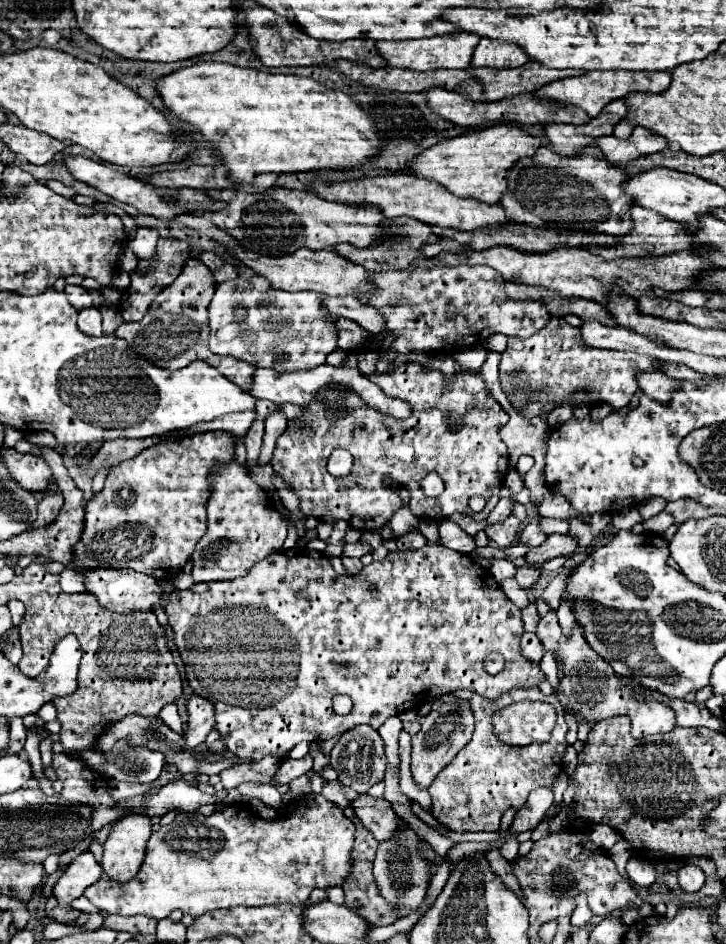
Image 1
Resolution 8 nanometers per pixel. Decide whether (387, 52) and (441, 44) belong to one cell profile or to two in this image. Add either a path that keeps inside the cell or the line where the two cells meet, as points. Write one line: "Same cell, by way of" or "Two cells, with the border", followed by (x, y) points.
Same cell, by way of (414, 45)

